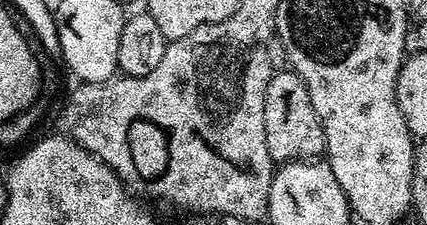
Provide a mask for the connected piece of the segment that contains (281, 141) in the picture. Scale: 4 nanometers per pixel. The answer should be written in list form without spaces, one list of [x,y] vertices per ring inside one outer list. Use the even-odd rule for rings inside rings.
[[[278,71],[271,76],[264,95],[264,135],[270,158],[276,163],[309,161],[323,156],[326,140],[322,124],[316,115],[316,107],[312,107],[308,87],[298,73]]]

